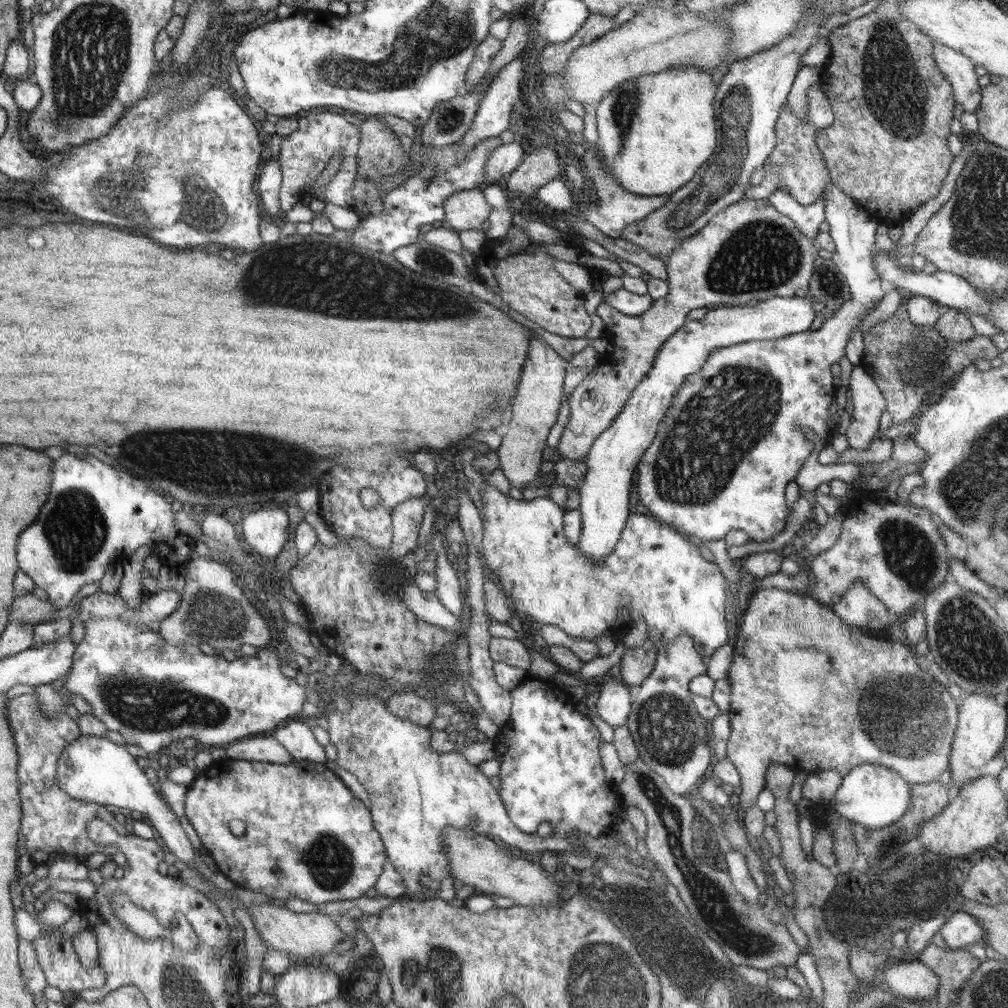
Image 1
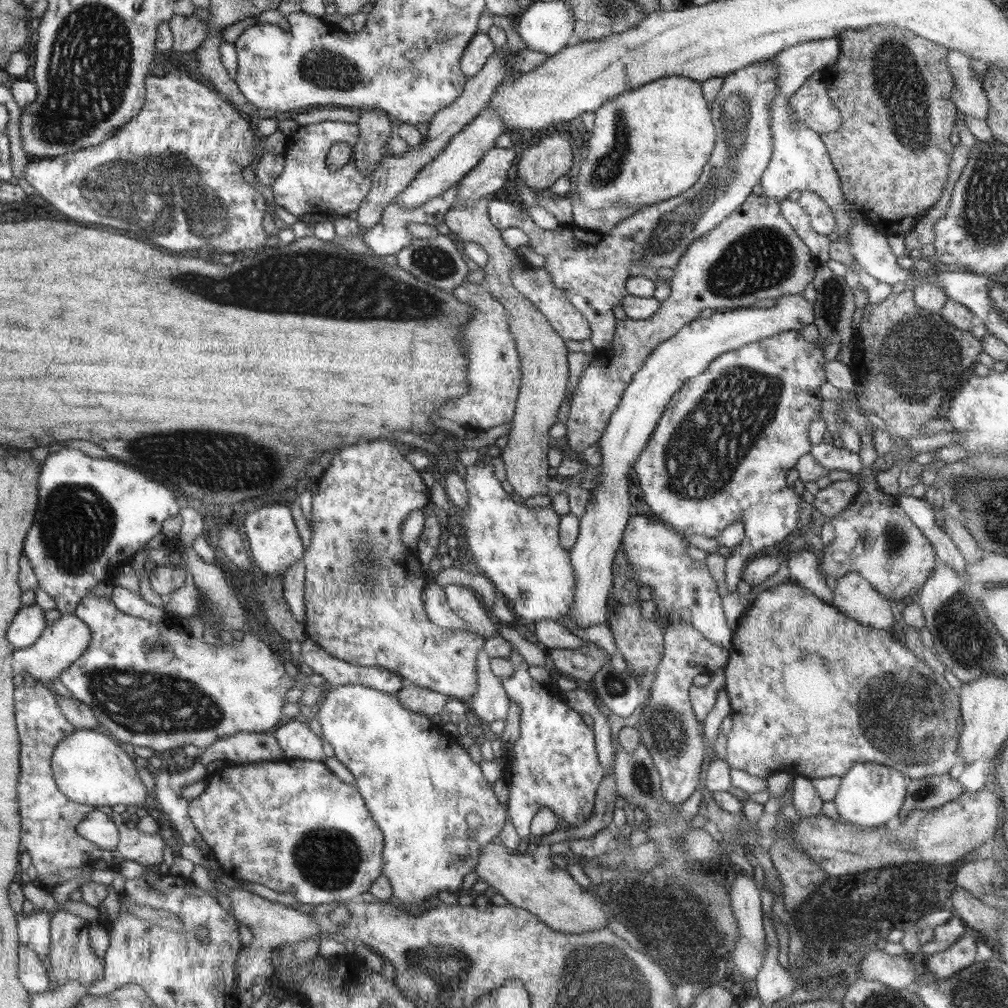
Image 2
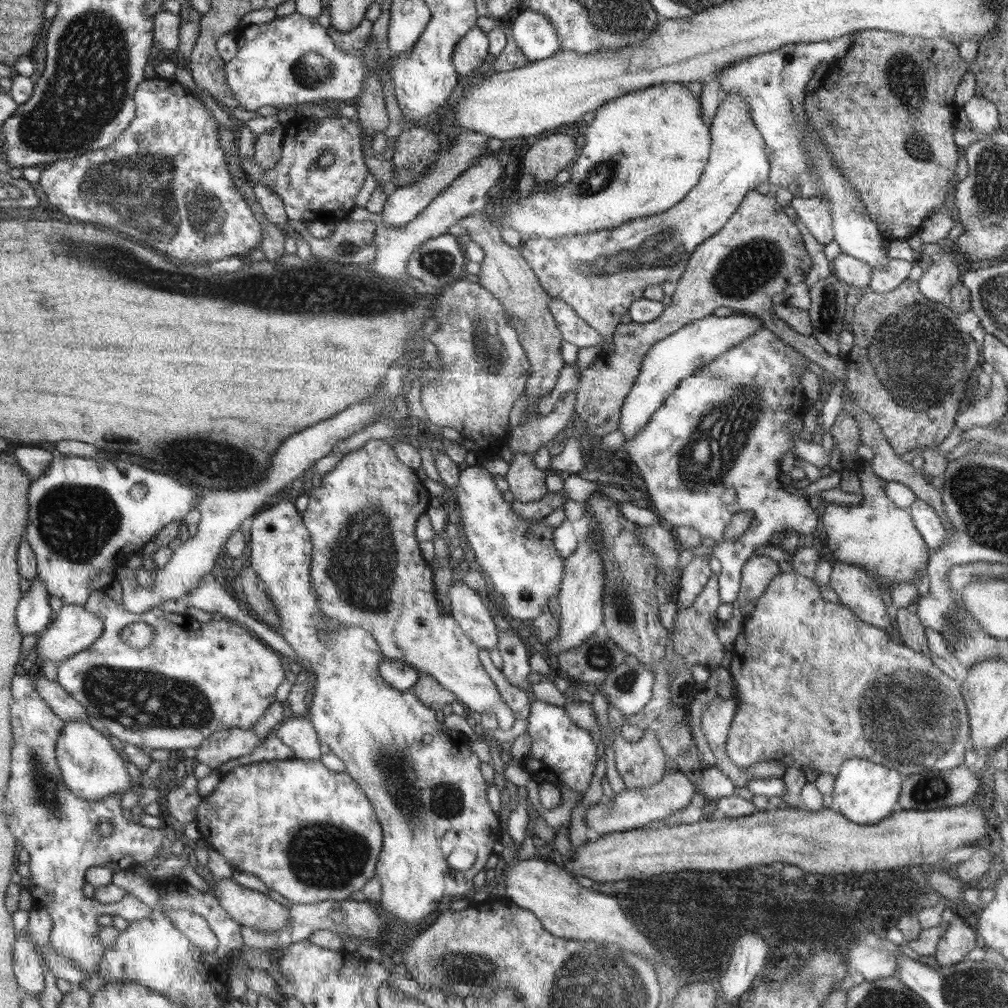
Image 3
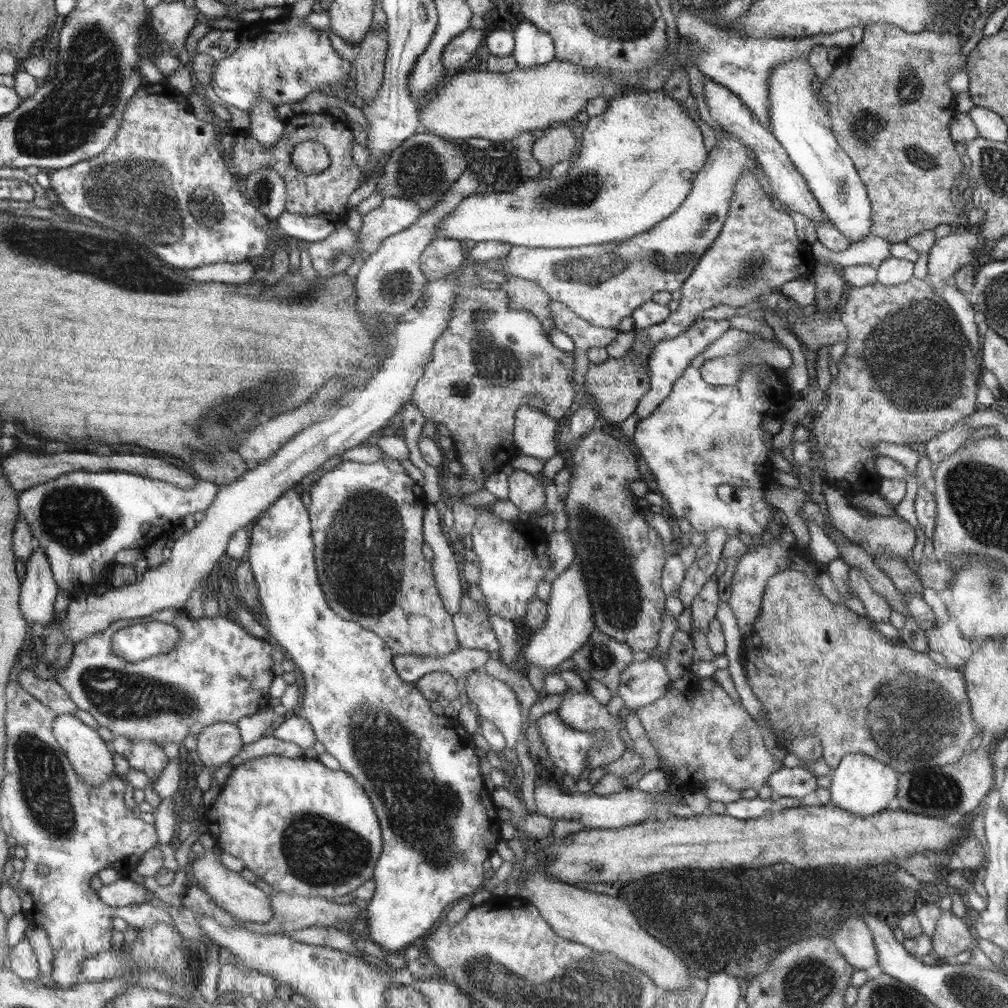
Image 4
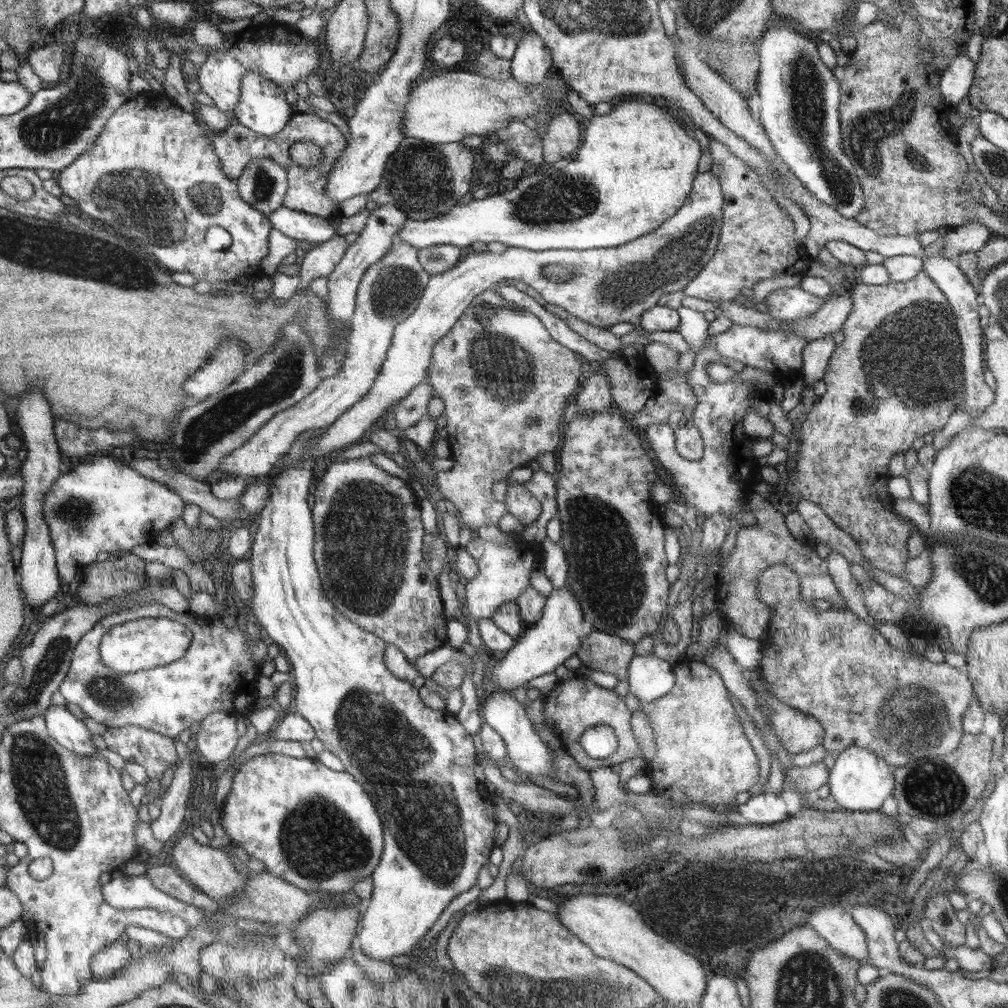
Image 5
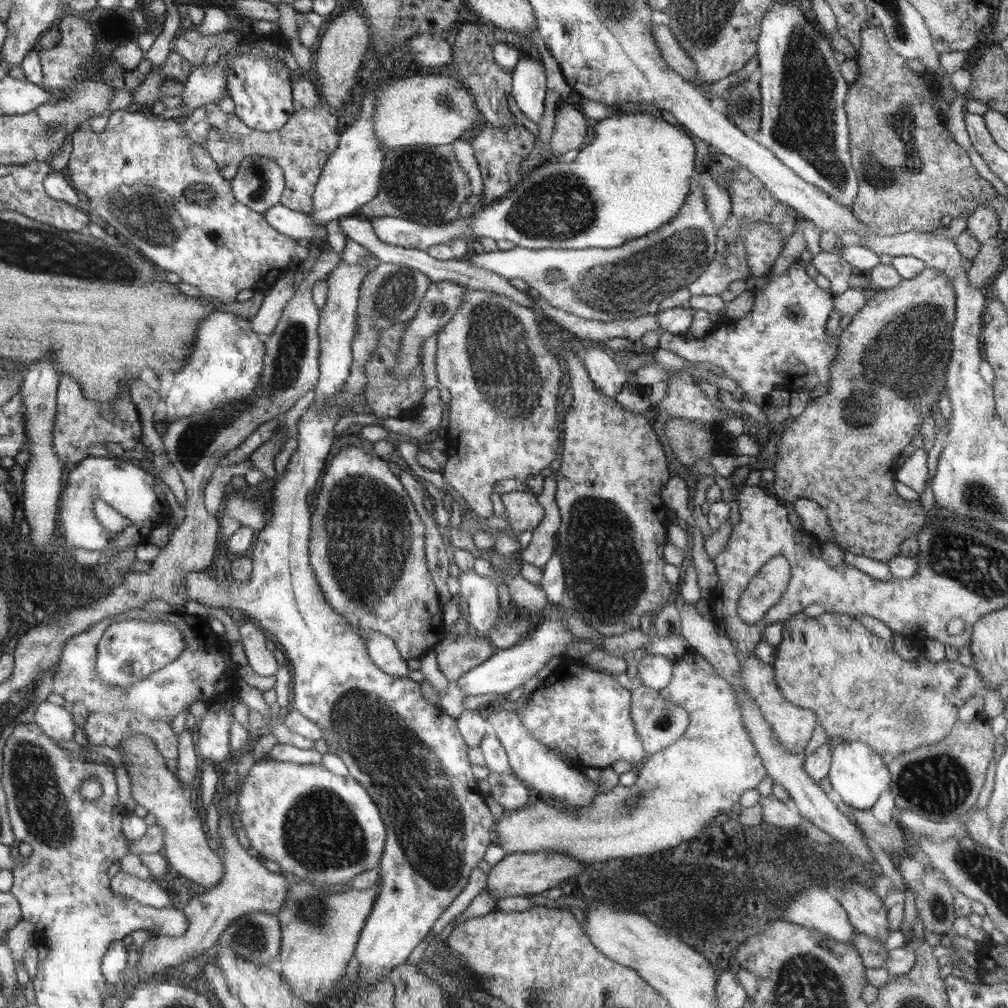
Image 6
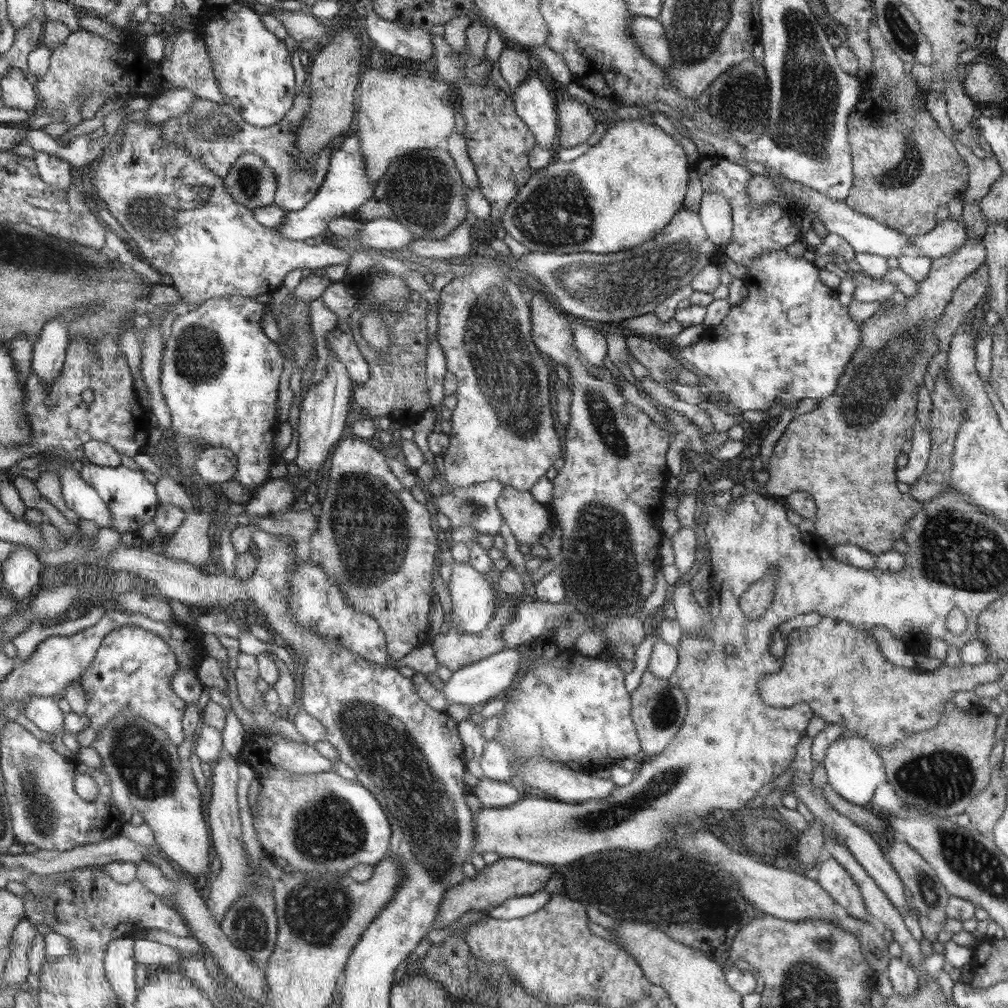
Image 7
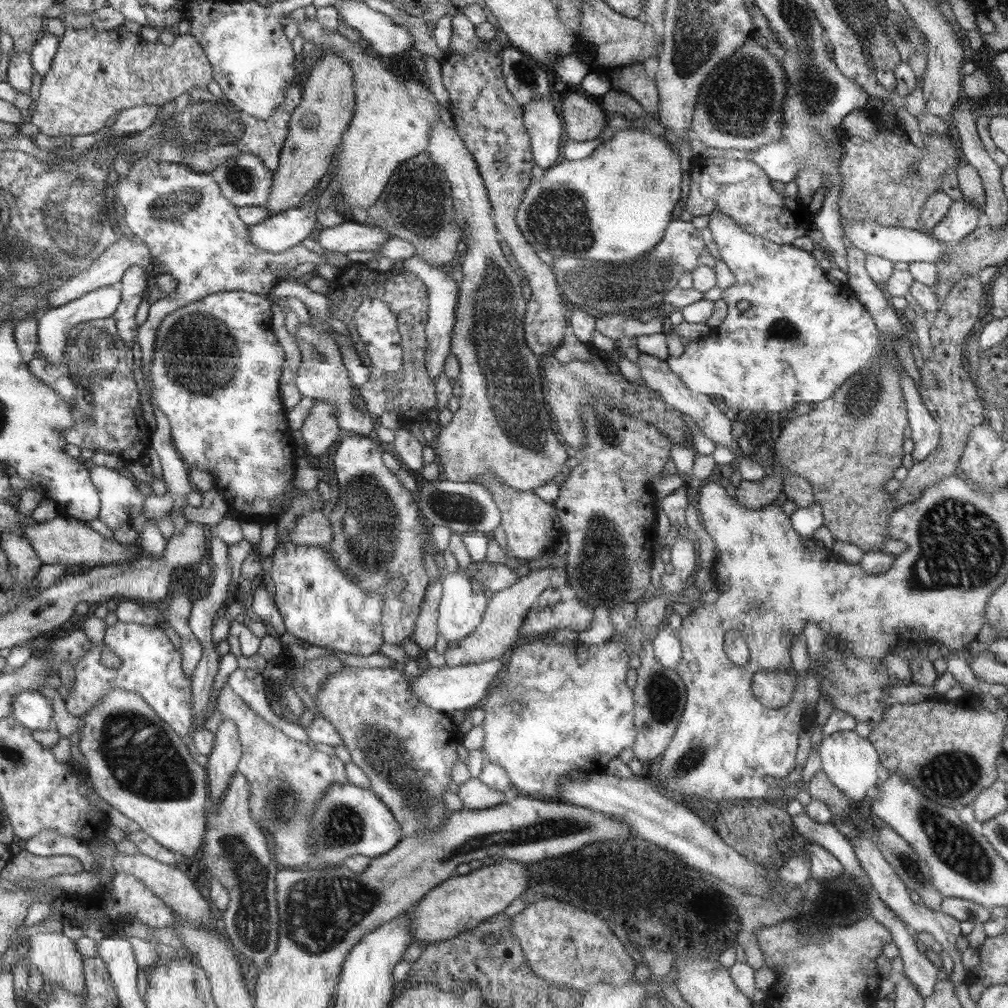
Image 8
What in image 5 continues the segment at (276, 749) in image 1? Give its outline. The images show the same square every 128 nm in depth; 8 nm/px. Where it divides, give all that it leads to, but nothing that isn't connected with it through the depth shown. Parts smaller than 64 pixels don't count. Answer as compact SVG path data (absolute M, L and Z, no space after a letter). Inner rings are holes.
M218 711L210 713L199 723L196 750L208 760L217 763L228 760L238 743L237 716Z

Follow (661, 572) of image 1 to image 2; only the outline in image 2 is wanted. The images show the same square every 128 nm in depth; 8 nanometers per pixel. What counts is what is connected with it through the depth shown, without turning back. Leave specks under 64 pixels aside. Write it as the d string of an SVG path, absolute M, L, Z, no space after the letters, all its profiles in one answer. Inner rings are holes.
M484 458L483 466L470 465L467 467L465 486L467 487L468 505L463 508L463 512L461 512L459 516L462 526L464 526L464 536L466 536L465 542L468 544L468 558L474 561L481 573L494 583L497 592L505 598L514 615L520 615L523 619L535 624L542 620L554 620L561 624L565 616L570 616L573 622L576 623L572 617L572 605L574 605L574 585L577 584L577 579L576 576L573 575L572 562L569 560L569 551L566 551L565 548L561 546L560 514L558 514L552 506L532 509L524 507L523 504L518 504L518 502L514 502L510 494L503 490L501 483L494 475L494 468L491 464L487 463L486 458ZM635 515L629 519L621 545L625 549L627 560L631 563L630 575L634 579L638 579L638 587L648 585L651 588L652 598L656 605L654 622L662 624L663 628L676 625L691 626L708 641L727 649L730 648L730 642L733 642L732 628L728 626L728 622L724 618L720 594L716 590L716 581L712 580L706 564L702 564L702 561L694 561L686 554L686 542L673 527L648 516Z

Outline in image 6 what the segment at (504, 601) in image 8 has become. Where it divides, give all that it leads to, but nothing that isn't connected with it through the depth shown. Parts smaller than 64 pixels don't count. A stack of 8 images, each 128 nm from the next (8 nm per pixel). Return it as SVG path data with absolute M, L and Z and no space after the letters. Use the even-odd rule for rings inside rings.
M475 633L456 638L445 634L443 642L438 643L433 651L440 670L450 681L457 681L495 653L492 642L488 638L479 638Z

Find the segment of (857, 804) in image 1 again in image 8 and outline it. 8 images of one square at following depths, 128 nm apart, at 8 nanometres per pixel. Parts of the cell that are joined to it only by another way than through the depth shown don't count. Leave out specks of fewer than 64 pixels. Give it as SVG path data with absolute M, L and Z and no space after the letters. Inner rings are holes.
M852 729L826 735L820 744L821 772L824 772L830 781L852 800L866 798L868 788L878 784L878 766L880 766L881 756L878 756L877 748L874 748L872 743L869 739L860 737Z

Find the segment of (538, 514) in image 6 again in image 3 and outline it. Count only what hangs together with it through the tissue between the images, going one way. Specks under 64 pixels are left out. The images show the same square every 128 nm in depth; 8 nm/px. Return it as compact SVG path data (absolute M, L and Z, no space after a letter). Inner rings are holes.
M512 452L513 461L509 464L509 470L503 477L510 484L509 491L514 495L514 500L520 503L530 503L540 501L546 496L546 486L544 486L544 472L536 468L534 456L528 452Z

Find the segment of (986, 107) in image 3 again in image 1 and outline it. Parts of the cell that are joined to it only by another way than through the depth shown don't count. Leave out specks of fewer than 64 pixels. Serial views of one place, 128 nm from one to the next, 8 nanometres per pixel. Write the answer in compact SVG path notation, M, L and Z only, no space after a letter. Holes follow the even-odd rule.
M935 39L931 40L935 44L937 66L949 80L954 100L962 104L965 114L973 115L981 102L981 87L975 65L964 54L951 50Z

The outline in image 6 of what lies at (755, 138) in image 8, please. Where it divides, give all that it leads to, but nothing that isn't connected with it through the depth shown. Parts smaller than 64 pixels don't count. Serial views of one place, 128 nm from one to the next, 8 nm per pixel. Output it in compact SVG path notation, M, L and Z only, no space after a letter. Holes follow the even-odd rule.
M738 80L723 96L728 118L749 135L761 128L760 83L754 80Z

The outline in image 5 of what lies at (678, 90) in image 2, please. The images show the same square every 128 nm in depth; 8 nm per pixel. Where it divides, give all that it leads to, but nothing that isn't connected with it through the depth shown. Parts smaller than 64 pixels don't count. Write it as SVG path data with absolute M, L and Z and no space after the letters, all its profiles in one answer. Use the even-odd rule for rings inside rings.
M626 98L615 101L612 110L605 115L593 115L588 120L588 125L585 130L585 142L582 142L581 150L578 150L578 155L575 156L574 162L568 163L561 169L556 169L548 165L544 165L535 171L527 172L512 190L498 193L496 195L488 195L481 199L472 199L464 205L454 206L448 214L430 218L428 220L410 220L406 221L400 231L394 235L393 242L410 243L414 248L422 250L422 248L430 248L431 246L440 246L450 244L458 248L470 246L474 242L502 242L506 247L516 247L533 251L545 250L592 250L592 249L611 249L625 245L628 241L632 242L637 238L644 237L650 232L654 232L664 221L668 221L678 209L685 204L689 198L689 194L693 192L692 178L698 172L698 160L700 160L700 146L694 138L690 138L686 134L686 130L666 112L668 108L658 108L656 104L642 102L638 98Z

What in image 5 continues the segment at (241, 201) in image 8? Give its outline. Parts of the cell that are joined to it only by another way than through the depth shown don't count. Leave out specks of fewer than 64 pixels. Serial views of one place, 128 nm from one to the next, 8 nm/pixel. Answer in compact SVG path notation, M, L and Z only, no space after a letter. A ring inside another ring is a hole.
M269 158L251 160L236 183L241 197L262 214L279 209L289 190L288 171Z

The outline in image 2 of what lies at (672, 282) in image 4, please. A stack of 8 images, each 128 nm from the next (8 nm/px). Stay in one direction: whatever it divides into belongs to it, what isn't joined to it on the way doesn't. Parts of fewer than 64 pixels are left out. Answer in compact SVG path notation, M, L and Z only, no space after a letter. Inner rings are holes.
M766 60L727 75L722 89L716 96L716 102L710 108L716 130L715 148L697 184L670 200L638 209L630 217L616 223L608 232L588 231L574 225L560 225L556 230L542 230L542 227L539 227L518 203L512 204L497 198L488 201L488 214L496 228L502 231L505 228L516 227L528 234L529 246L534 248L534 252L544 256L546 261L543 268L548 270L553 284L559 290L566 292L570 302L589 319L592 327L592 336L589 339L596 348L610 349L613 345L617 322L612 313L612 306L620 306L624 296L629 294L627 282L634 277L630 270L634 266L645 266L650 270L676 268L678 260L681 260L690 244L709 230L714 230L730 217L730 214L737 212L752 194L752 188L761 182L761 177L764 176L773 157L773 115L770 105L778 93L775 70L777 69L774 60Z

